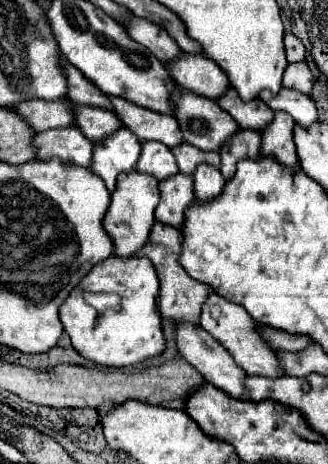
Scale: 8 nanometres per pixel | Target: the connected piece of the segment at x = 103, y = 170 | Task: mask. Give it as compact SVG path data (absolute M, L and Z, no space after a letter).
M128 128L120 130L116 138L108 138L104 146L96 146L92 172L98 174L108 192L114 192L116 180L122 172L132 172L140 158L140 140Z

